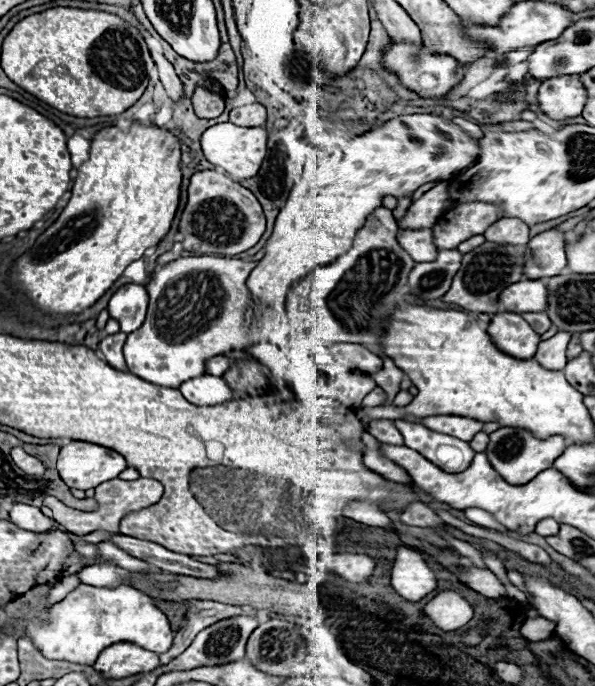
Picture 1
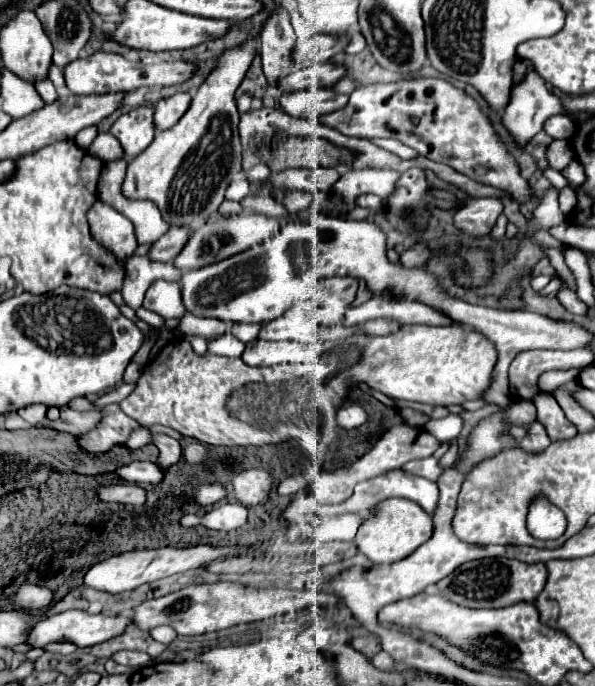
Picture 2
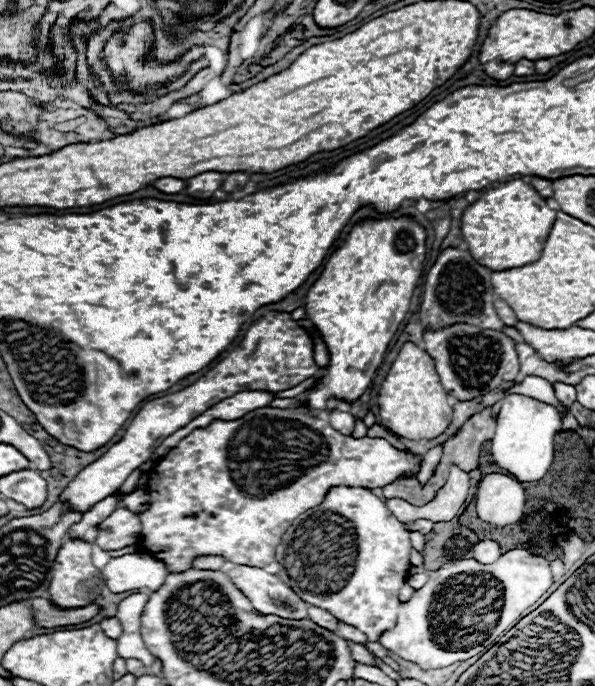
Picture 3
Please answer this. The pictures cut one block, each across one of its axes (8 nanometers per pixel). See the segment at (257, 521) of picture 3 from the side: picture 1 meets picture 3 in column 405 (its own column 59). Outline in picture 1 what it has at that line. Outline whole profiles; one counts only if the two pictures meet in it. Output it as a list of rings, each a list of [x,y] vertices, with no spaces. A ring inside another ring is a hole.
[[[72,440],[62,446],[58,454],[60,478],[70,488],[78,490],[96,488],[102,482],[118,478],[118,474],[126,468],[128,466],[122,454],[90,442]]]

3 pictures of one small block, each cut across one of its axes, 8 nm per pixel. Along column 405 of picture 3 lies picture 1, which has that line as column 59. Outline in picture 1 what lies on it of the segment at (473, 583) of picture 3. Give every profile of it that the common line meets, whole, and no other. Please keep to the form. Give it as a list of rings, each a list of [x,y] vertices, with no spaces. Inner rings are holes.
[[[80,584],[62,602],[50,610],[48,624],[30,624],[28,636],[46,658],[68,658],[76,664],[92,666],[98,654],[116,642],[136,642],[156,654],[164,654],[172,646],[172,628],[166,614],[154,600],[134,586],[118,586],[112,590]]]

